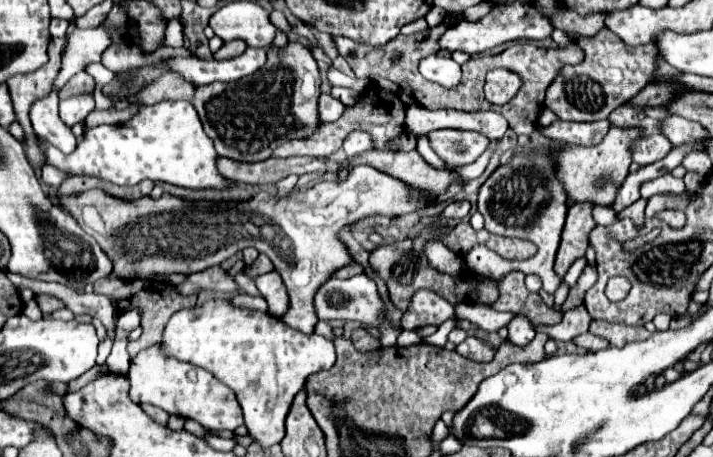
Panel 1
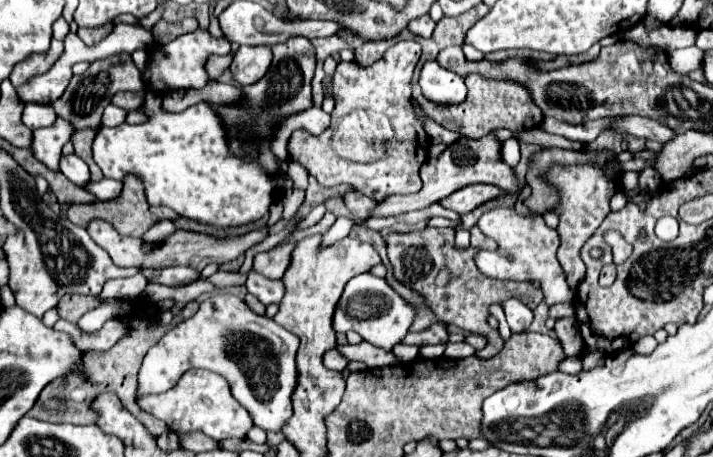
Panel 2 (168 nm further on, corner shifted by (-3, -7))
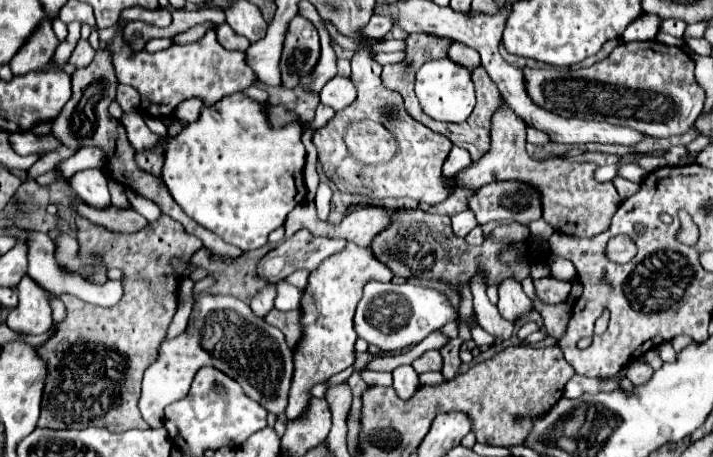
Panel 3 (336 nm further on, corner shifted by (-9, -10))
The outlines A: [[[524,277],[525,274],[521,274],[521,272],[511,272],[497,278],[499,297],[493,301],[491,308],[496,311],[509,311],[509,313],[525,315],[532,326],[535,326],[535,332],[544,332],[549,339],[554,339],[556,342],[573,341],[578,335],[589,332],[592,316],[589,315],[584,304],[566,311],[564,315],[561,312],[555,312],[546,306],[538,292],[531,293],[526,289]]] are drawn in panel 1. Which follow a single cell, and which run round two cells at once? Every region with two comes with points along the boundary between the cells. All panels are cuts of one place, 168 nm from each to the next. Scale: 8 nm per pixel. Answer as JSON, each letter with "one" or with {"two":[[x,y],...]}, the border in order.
{"A":{"two":[[563,315],[559,321],[553,324],[535,326]]}}

